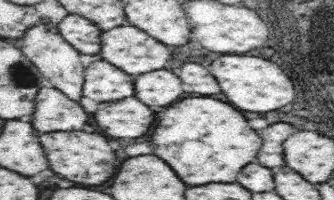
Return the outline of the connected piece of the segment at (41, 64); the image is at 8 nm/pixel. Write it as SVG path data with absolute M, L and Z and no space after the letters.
M41 20L39 24L35 24L23 32L23 38L19 42L21 42L19 46L21 46L23 54L37 66L37 70L45 78L47 86L61 90L73 102L81 102L83 86L85 86L85 66L79 60L81 54L61 36L59 26L55 26L47 20Z

